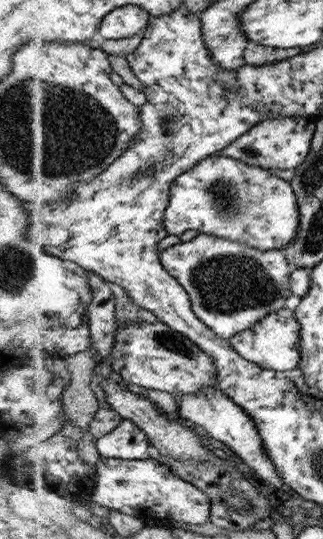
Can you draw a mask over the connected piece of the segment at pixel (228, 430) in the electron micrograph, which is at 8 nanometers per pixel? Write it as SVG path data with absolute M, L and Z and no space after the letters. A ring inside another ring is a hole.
M211 389L197 395L179 394L177 397L180 406L179 414L181 416L200 424L215 439L227 444L261 478L265 478L269 484L277 487L280 490L281 496L285 496L285 498L295 496L293 490L285 485L280 469L276 467L276 464L272 461L272 457L268 455L267 448L264 447L264 437L261 436L256 420L253 420L247 409L238 405L233 397L230 397L222 389L217 389L216 391Z

